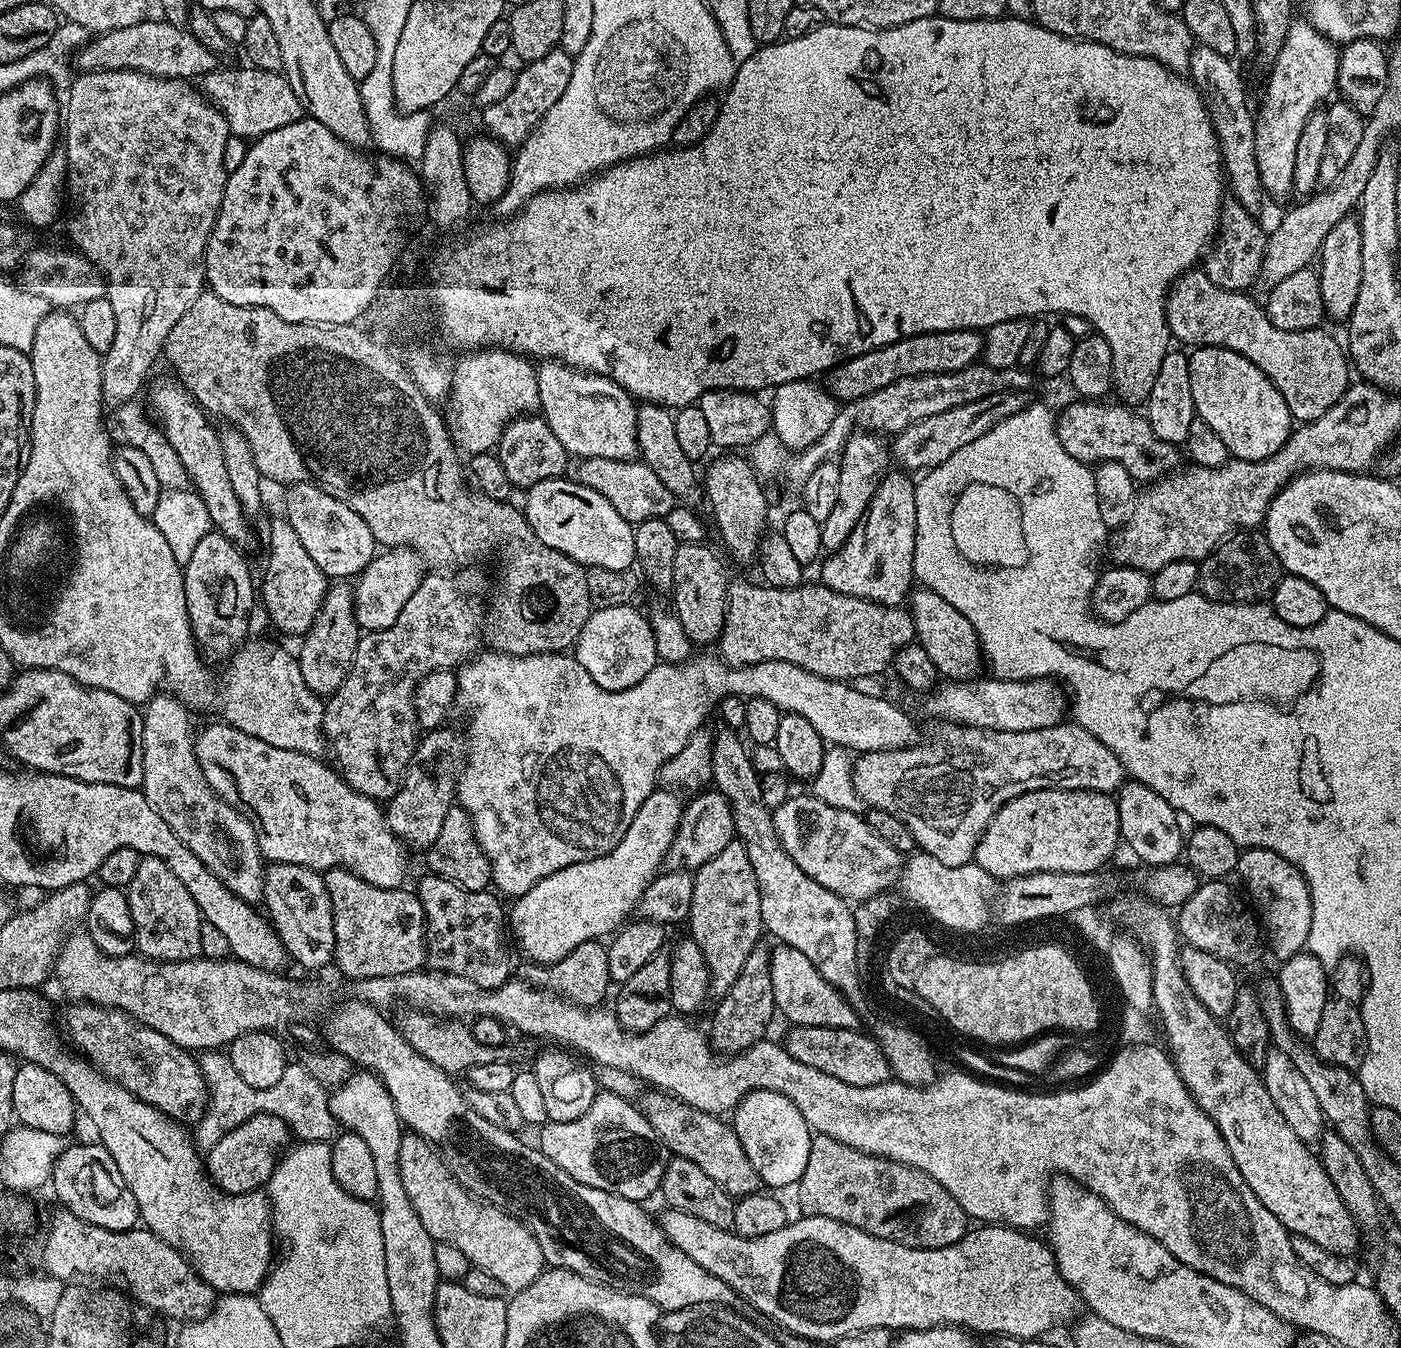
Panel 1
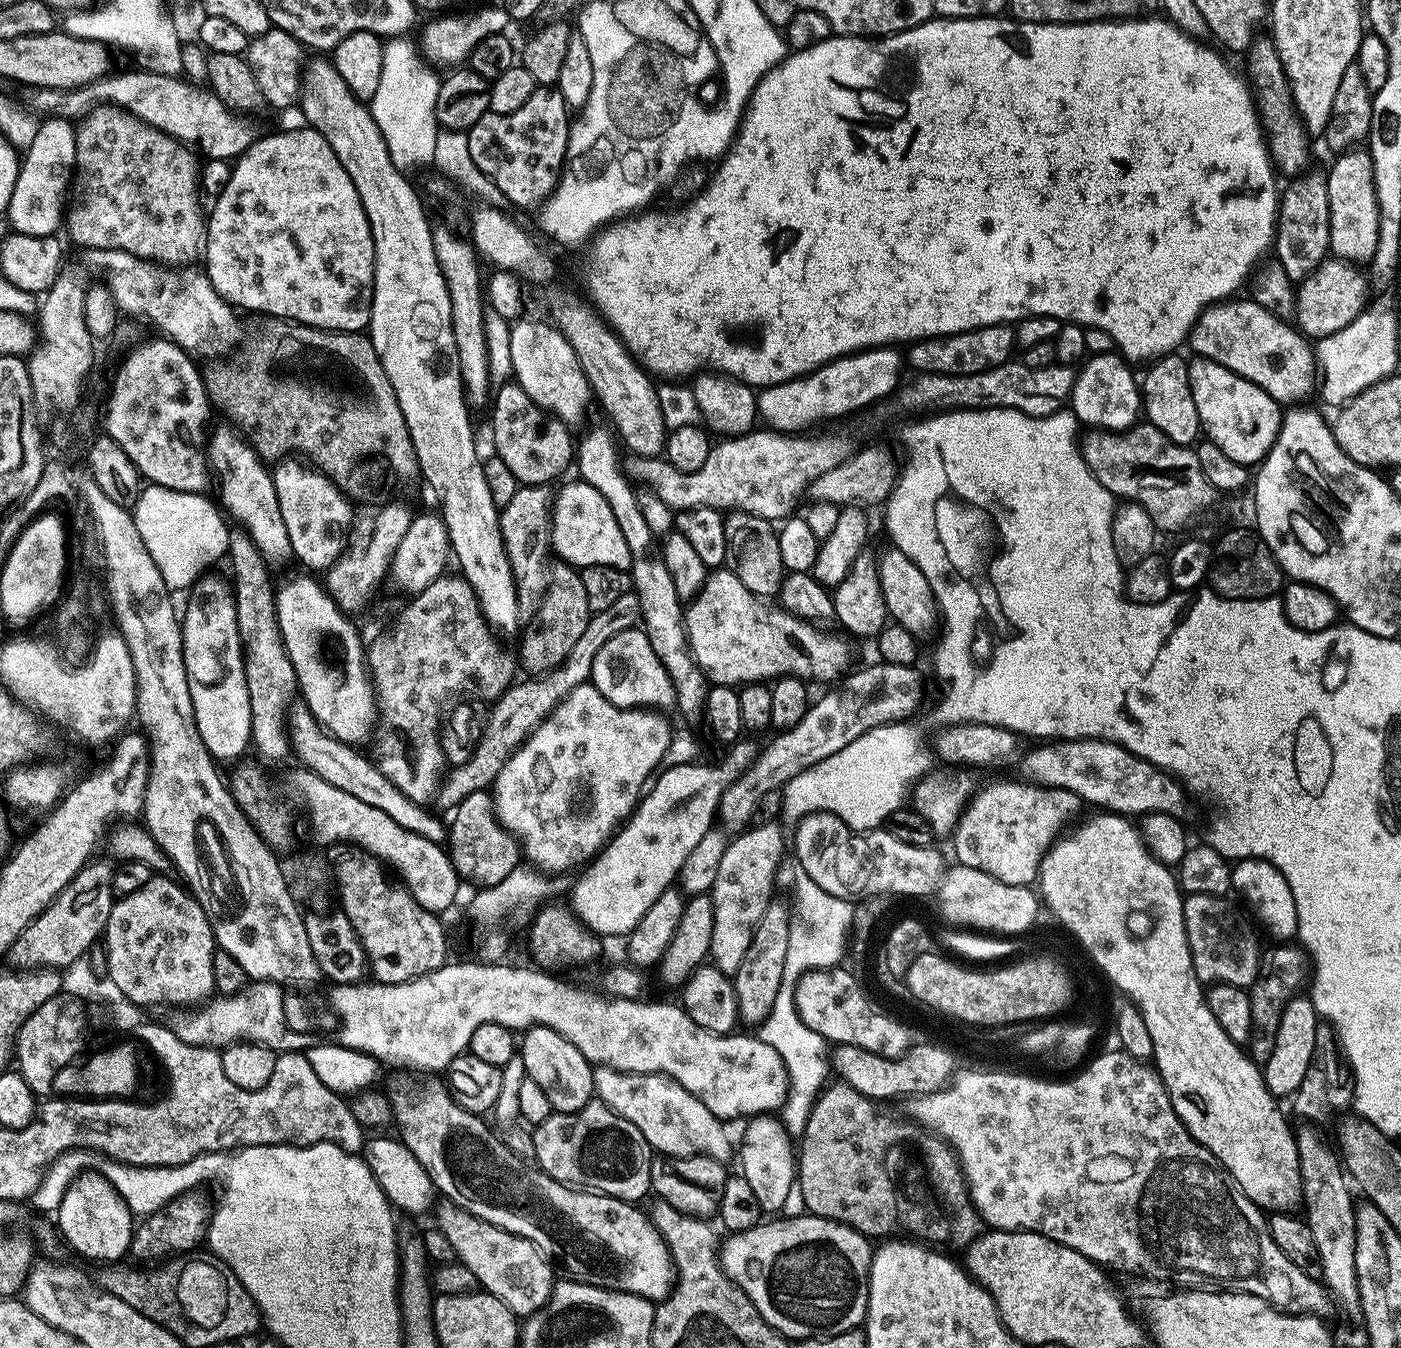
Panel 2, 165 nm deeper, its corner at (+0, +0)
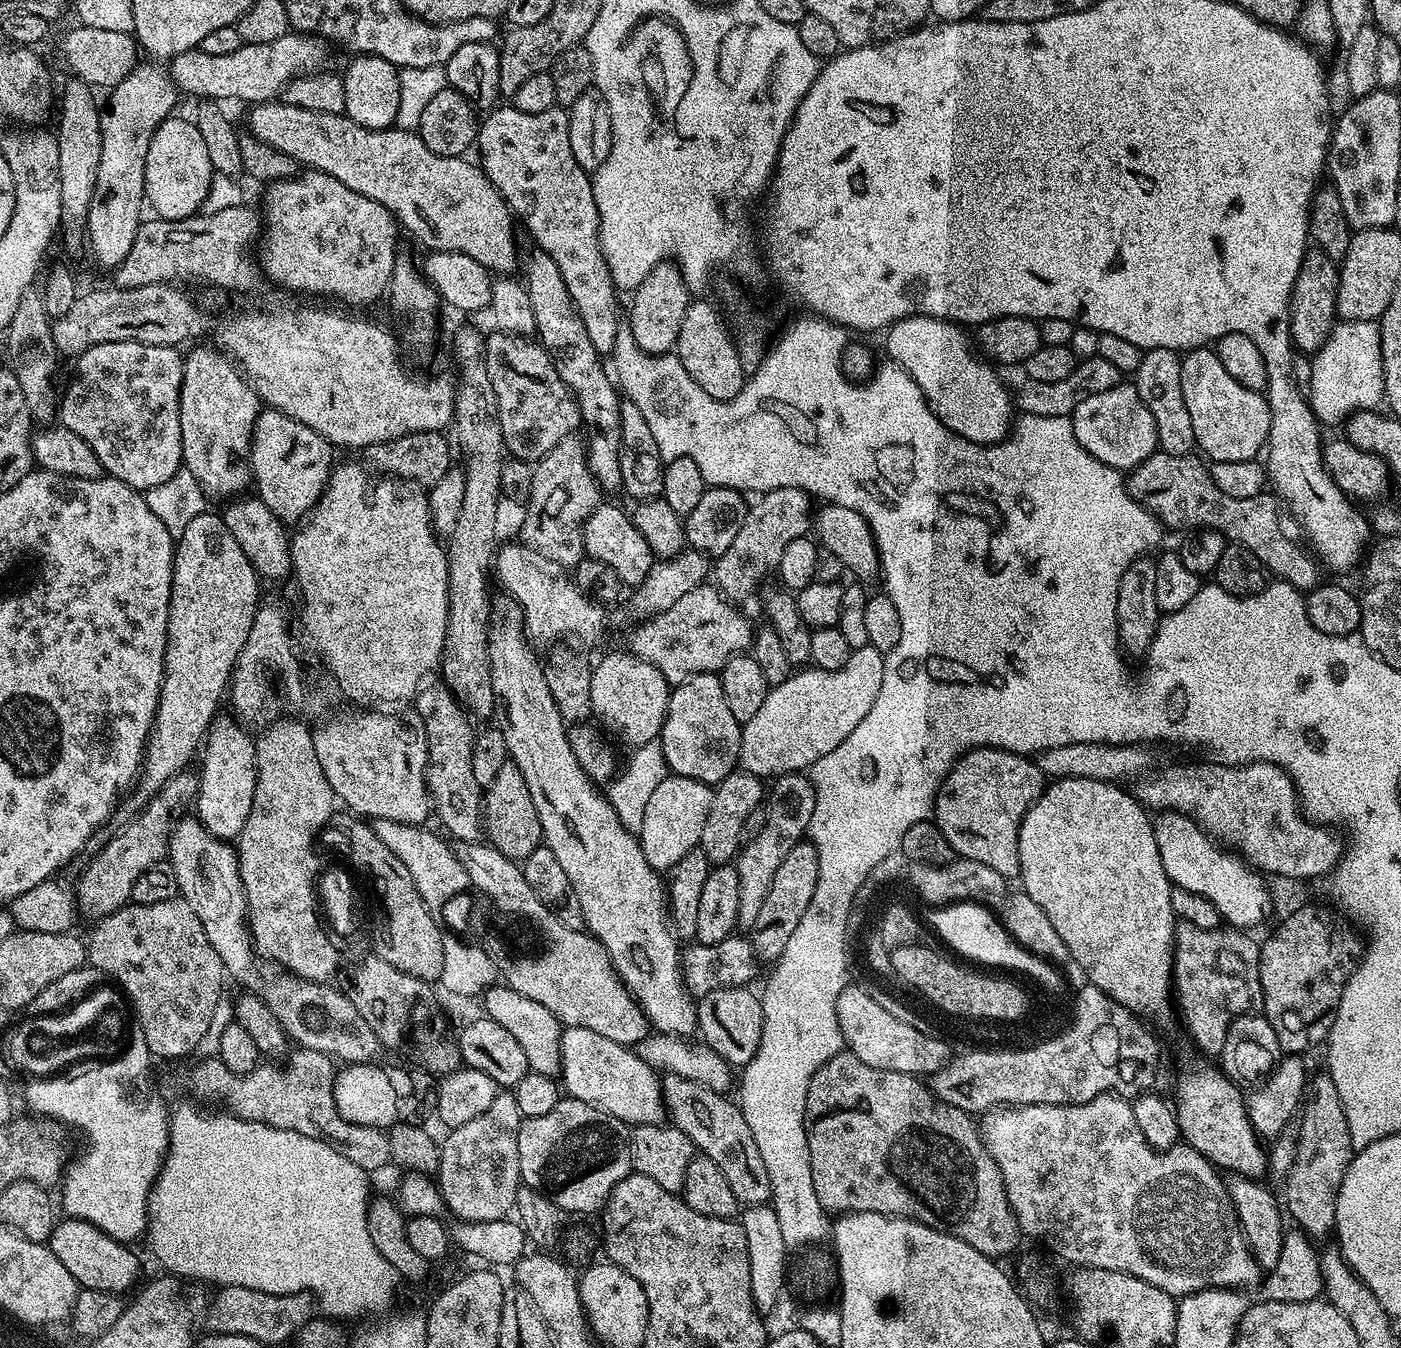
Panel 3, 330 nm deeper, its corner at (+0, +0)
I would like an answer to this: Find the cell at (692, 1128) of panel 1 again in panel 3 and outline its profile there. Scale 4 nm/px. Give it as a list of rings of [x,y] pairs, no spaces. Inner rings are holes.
[[[565,1027],[562,1031],[560,1076],[563,1091],[571,1099],[586,1102],[602,1110],[602,1114],[618,1118],[626,1126],[665,1123],[661,1077],[657,1069],[651,1068],[640,1057],[639,1051],[629,1045],[610,1042],[610,1038],[594,1034],[594,1030]]]

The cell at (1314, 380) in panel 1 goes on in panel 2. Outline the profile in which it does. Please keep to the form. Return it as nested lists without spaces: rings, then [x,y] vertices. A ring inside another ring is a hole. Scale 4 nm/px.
[[[1229,298],[1204,309],[1192,327],[1190,345],[1197,357],[1218,362],[1254,382],[1281,406],[1304,402],[1318,384],[1316,355],[1311,343],[1283,319],[1270,314],[1257,300]]]

